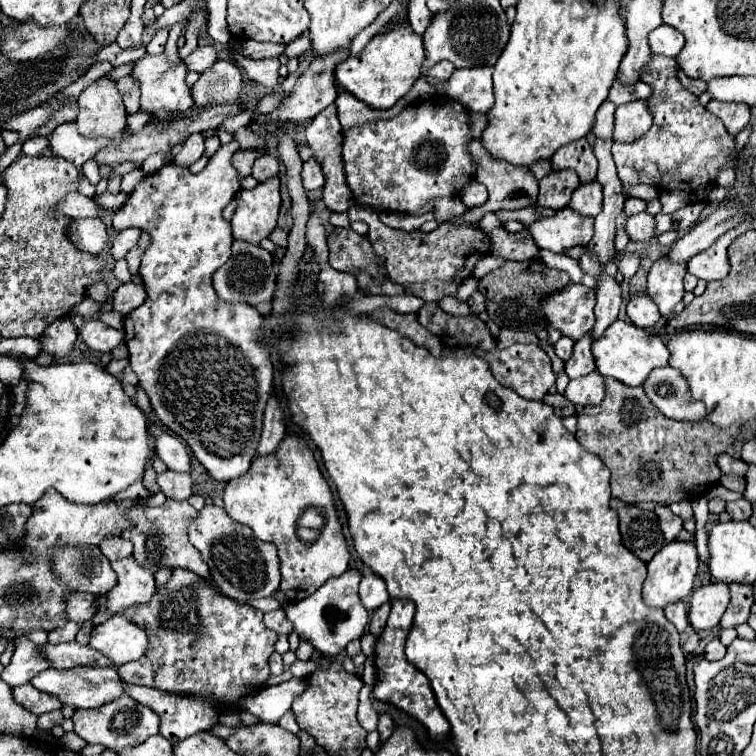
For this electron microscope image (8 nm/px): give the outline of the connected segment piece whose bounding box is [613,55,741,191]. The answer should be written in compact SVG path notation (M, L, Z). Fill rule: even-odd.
M653 55L651 61L647 63L647 67L643 67L643 71L641 71L641 81L653 85L653 95L647 99L649 111L653 115L653 127L639 141L613 143L613 159L617 165L619 179L623 181L625 187L635 185L635 183L649 183L649 185L655 185L665 191L675 191L675 189L693 191L699 185L707 185L707 183L713 185L717 171L731 157L737 157L737 159L741 157L741 153L735 155L735 141L723 127L721 119L715 117L713 113L709 113L705 107L701 107L697 97L691 91L683 89L683 85L675 79L675 71L677 71L675 59L667 59L661 55Z

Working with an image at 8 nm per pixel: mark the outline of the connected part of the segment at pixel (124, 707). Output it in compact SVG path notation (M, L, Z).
M123 697L117 699L115 703L107 703L99 707L99 711L75 711L73 723L75 723L75 733L83 737L87 743L99 743L115 753L123 751L125 747L135 747L143 743L147 737L159 733L159 715L131 697Z

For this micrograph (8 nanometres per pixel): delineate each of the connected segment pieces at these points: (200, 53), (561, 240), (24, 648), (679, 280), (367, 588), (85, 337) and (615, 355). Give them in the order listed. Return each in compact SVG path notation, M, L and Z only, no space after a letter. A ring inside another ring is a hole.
M211 45L209 47L197 47L191 55L187 55L183 59L187 69L189 71L197 71L197 73L207 71L215 61L217 61L217 55L215 55L215 49Z
M571 207L555 211L553 217L541 217L529 227L531 237L539 249L549 249L563 253L563 249L573 245L585 245L593 237L593 219L583 217Z
M15 639L15 653L11 657L11 663L3 669L1 677L9 687L19 687L29 683L39 671L47 669L47 659L35 657L35 651L39 651L37 645L33 645L29 639Z
M667 255L659 257L647 275L647 293L657 303L661 315L669 315L683 299L683 277L687 273L685 263L675 263Z
M367 571L359 583L359 597L361 597L361 603L367 607L367 611L375 611L377 607L389 601L385 581L379 575Z
M91 319L79 331L79 339L93 351L107 353L123 343L123 331L117 331L97 319Z
M615 321L603 333L601 339L593 341L591 349L595 355L597 371L601 371L601 375L613 377L613 379L617 379L625 385L631 385L631 387L641 387L653 369L665 367L669 361L669 351L657 335L653 335L645 329L639 329L627 321Z

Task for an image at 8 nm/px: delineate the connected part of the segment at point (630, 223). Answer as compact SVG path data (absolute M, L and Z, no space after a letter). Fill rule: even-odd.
M647 211L627 217L625 231L631 237L631 241L647 241L647 239L651 239L653 229L655 229L655 219Z

